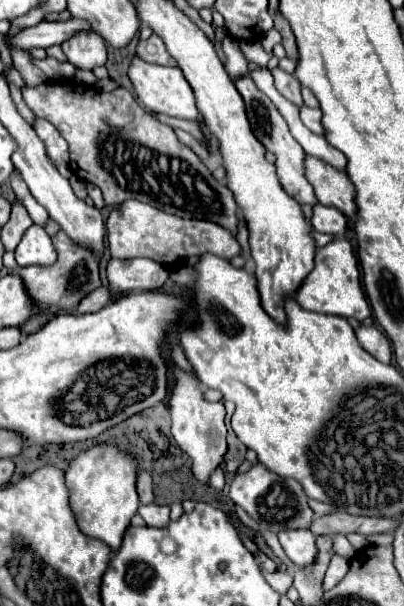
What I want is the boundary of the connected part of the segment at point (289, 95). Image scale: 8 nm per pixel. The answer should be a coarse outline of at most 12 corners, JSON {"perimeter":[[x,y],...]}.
{"perimeter":[[274,67],[276,89],[294,105],[302,105],[302,85],[294,75]]}

